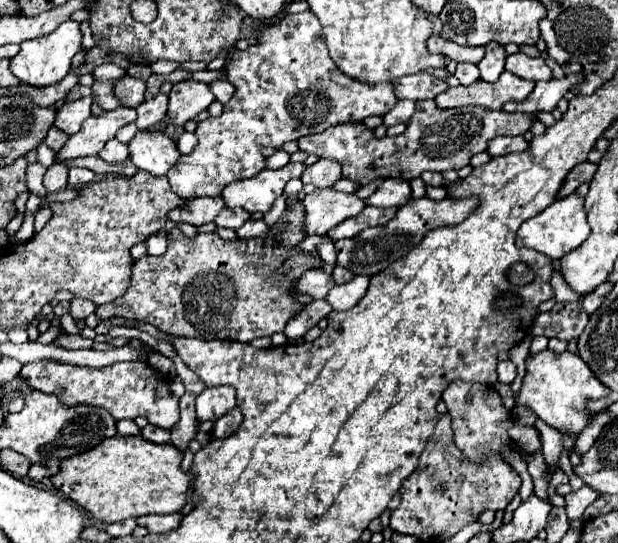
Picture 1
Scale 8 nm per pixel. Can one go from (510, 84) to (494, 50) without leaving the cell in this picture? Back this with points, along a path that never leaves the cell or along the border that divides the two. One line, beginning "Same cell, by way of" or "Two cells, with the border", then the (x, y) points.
Two cells, with the border (480, 79), (488, 83), (496, 82), (499, 79), (499, 76), (501, 76), (501, 74), (505, 70)

